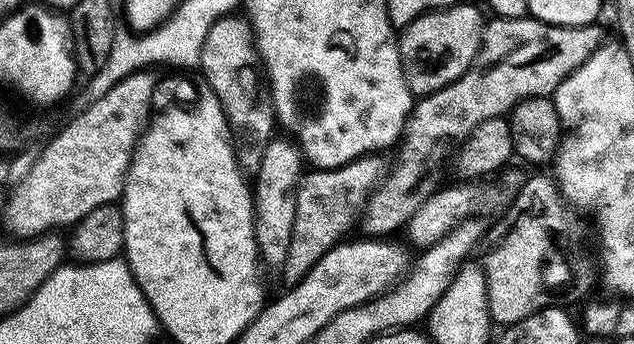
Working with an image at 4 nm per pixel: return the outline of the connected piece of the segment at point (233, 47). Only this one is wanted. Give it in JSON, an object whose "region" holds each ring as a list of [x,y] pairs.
{"region":[[[231,16],[218,20],[206,37],[205,47],[202,48],[202,58],[198,67],[199,73],[204,73],[207,89],[218,96],[222,108],[228,117],[228,123],[232,129],[232,141],[236,144],[236,155],[240,161],[240,167],[245,174],[254,176],[262,168],[262,160],[270,156],[268,150],[272,146],[272,137],[278,131],[278,119],[276,108],[270,97],[269,87],[266,85],[266,74],[262,69],[260,51],[256,48],[256,32],[247,17]]]}

